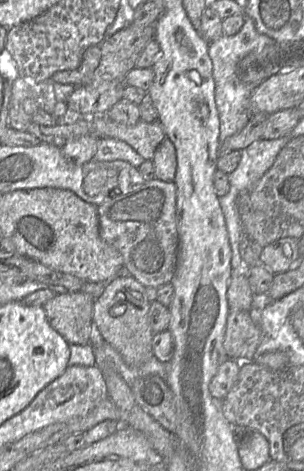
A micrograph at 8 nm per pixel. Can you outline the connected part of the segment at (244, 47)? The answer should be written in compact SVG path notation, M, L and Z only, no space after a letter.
M246 17L243 27L234 35L221 36L209 43L208 52L213 65L215 81L215 101L220 118L220 143L239 132L250 120L252 114L249 108L249 99L256 86L243 83L237 74L237 65L246 55L262 51L266 46L276 41L265 34L261 34L255 27L254 20Z

